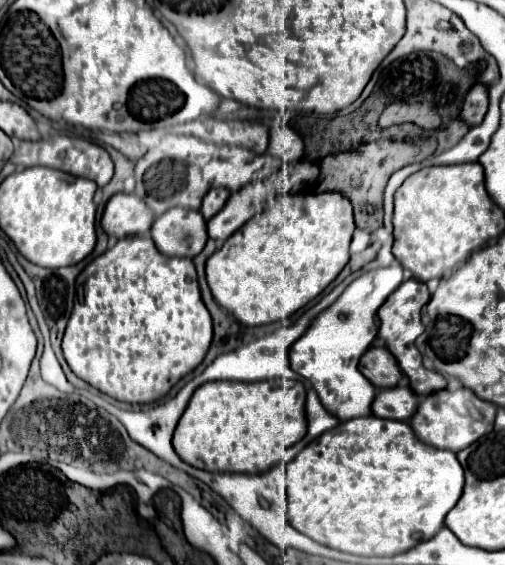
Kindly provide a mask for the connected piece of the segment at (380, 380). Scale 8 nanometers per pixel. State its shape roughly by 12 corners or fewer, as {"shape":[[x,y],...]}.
{"shape":[[372,345],[360,373],[374,387],[394,387],[402,377],[396,357]]}

